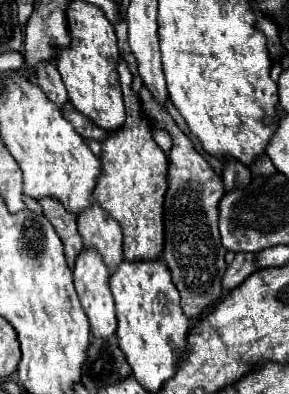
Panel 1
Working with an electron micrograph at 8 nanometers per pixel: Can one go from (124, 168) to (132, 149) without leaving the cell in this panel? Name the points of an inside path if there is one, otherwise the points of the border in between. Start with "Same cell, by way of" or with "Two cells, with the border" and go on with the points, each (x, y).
Same cell, by way of (128, 167)

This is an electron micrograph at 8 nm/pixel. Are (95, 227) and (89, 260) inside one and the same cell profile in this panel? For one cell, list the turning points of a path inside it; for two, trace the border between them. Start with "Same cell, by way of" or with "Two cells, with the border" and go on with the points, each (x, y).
Two cells, with the border (84, 248), (93, 248), (94, 250), (96, 250), (96, 252), (98, 252), (98, 254), (102, 257), (104, 264), (110, 269), (111, 273)

